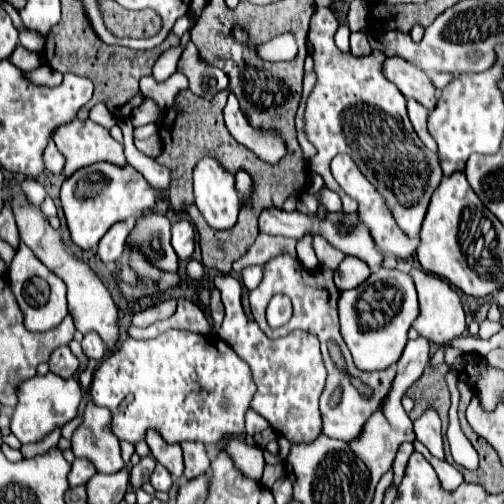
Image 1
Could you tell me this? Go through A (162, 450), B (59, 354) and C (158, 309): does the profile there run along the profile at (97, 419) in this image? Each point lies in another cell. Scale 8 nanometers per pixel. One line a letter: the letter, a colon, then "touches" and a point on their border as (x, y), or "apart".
A: apart
B: apart
C: apart

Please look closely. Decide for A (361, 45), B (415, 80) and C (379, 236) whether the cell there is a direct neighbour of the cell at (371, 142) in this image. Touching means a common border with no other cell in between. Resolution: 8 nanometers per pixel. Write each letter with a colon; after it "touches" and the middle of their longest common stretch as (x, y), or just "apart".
A: touches (360, 55)
B: touches (392, 81)
C: touches (372, 186)

